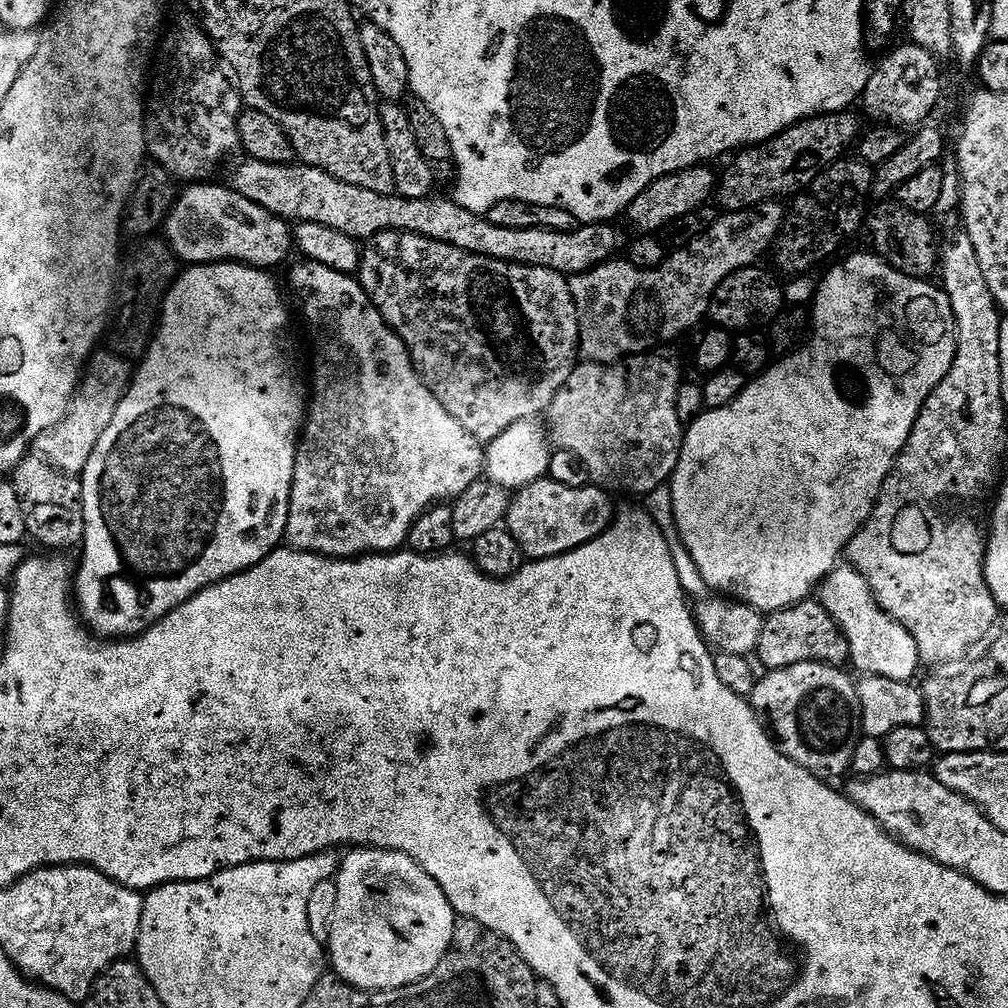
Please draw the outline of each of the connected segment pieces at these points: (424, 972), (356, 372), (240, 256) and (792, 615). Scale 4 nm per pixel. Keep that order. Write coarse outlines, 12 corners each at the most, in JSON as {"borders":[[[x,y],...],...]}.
{"borders":[[[353,847],[326,943],[365,992],[425,980],[458,913],[401,852]],[[305,259],[287,547],[403,549],[486,472],[355,275]],[[193,183],[162,225],[188,266],[275,269],[289,221]],[[809,598],[765,619],[754,656],[771,670],[844,666],[850,646]]]}

